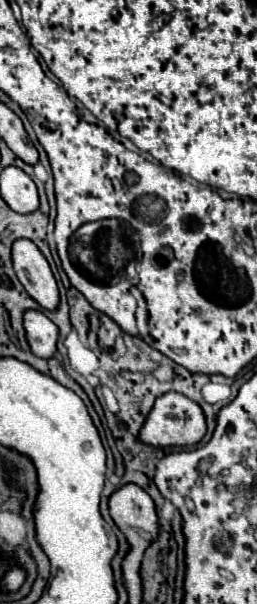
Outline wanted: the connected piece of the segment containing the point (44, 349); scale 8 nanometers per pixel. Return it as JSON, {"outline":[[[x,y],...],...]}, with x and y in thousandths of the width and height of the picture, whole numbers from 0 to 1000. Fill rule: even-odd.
{"outline":[[[101,515],[93,541],[101,541],[101,561],[132,588],[163,594],[195,594],[218,588],[226,541],[163,515]]]}

